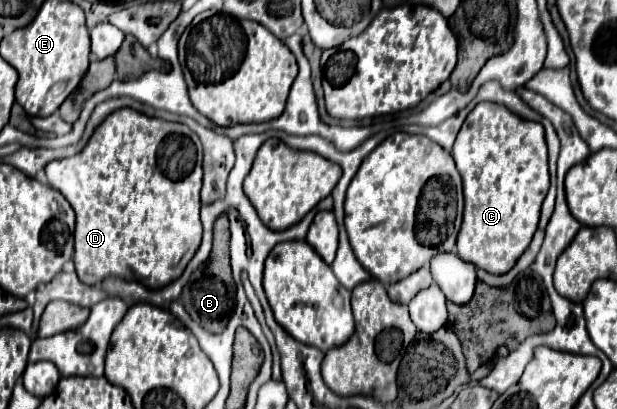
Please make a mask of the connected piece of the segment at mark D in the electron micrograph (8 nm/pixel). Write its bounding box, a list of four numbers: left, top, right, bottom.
[45,108,201,290]

